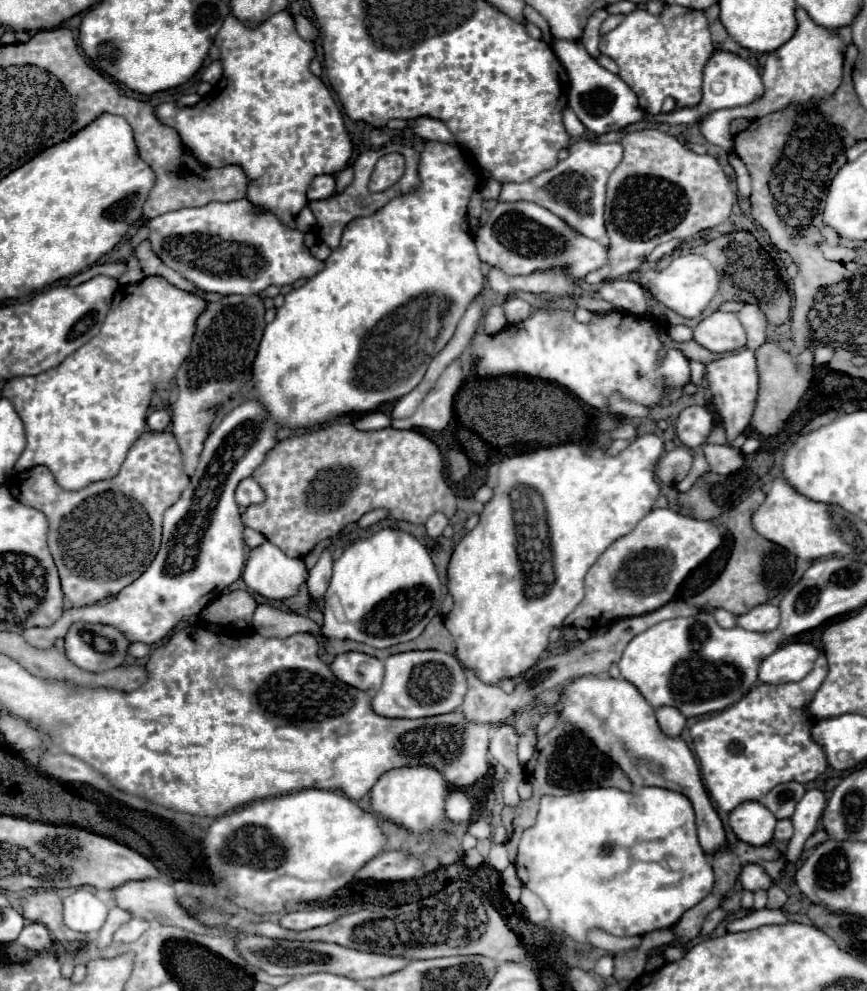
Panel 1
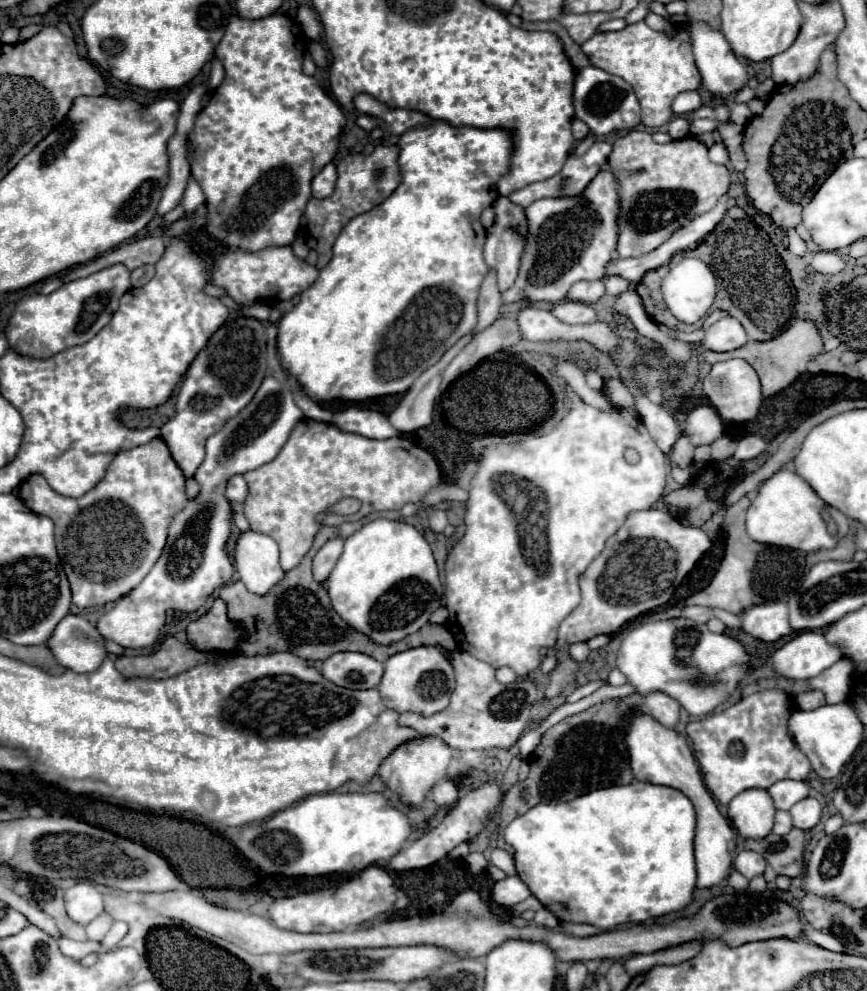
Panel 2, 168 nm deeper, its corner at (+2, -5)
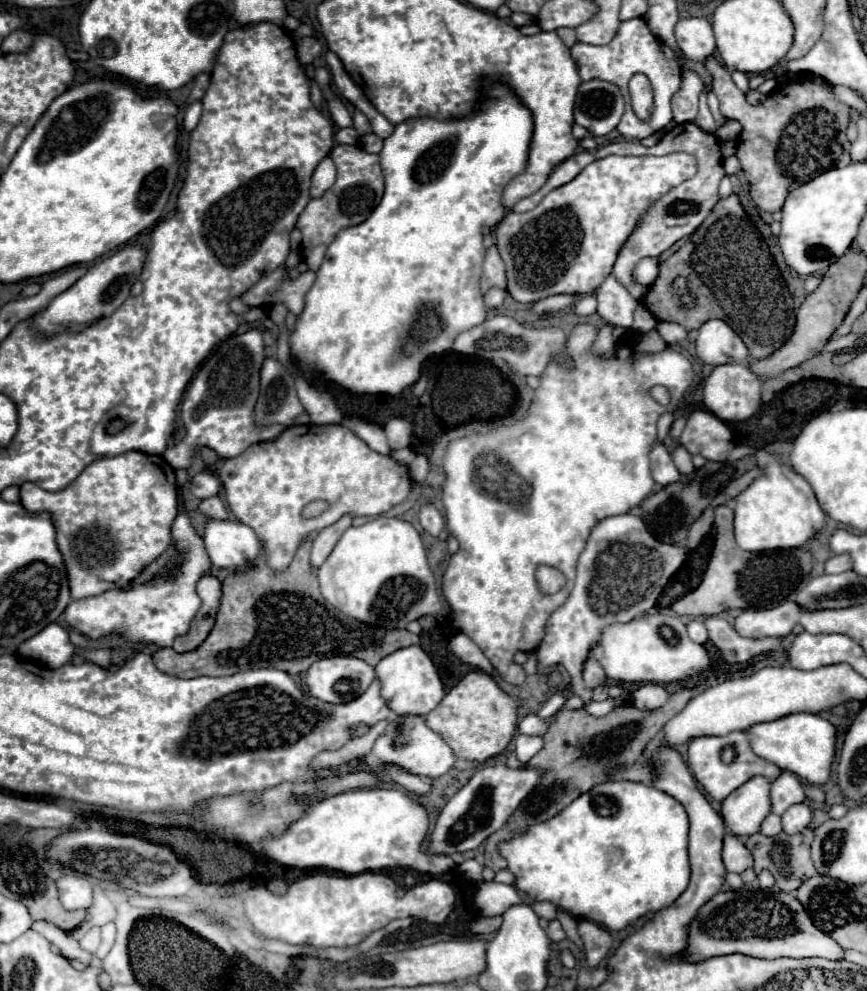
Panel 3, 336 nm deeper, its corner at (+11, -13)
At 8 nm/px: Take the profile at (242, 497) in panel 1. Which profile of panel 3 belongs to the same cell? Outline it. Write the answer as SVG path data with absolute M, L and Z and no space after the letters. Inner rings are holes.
M197 473L189 481L189 491L199 499L213 497L219 493L219 489L221 489L221 481L209 473Z

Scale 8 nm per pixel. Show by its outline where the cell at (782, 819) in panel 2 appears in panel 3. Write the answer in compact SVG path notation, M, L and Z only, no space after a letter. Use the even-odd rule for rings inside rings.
M769 813L765 817L765 821L761 823L761 829L759 829L763 835L767 837L775 837L777 833L781 833L781 817L775 815L775 813Z

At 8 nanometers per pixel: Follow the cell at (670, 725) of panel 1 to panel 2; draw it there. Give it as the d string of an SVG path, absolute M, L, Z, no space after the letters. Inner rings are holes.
M650 693L644 697L644 709L658 721L662 723L664 727L676 727L678 725L678 719L680 719L680 705L664 695L664 693Z

